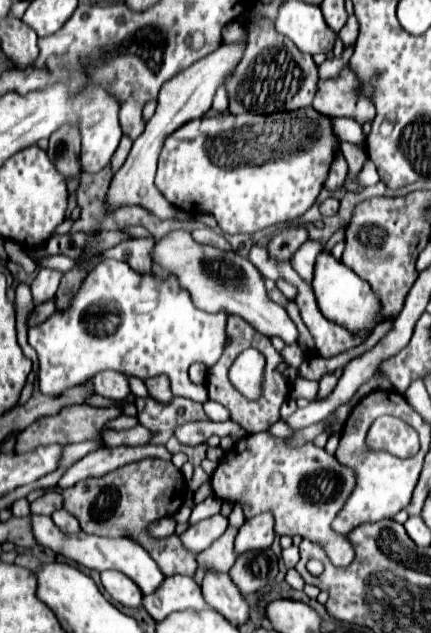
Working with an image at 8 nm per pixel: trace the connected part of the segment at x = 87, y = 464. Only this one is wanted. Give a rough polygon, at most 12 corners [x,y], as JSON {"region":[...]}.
{"region":[[166,446],[100,448],[70,466],[58,488],[142,458],[170,460]]}

